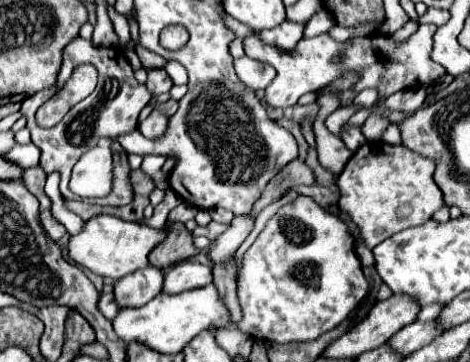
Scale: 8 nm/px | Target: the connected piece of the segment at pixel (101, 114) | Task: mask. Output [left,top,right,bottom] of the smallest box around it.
[22,37,152,201]

